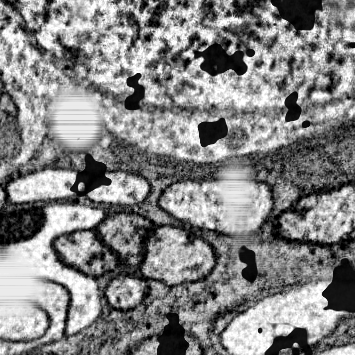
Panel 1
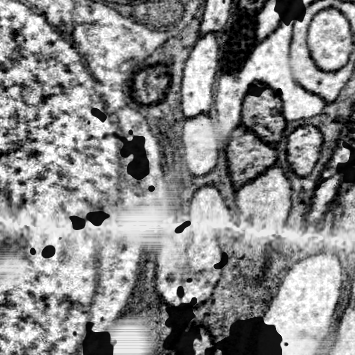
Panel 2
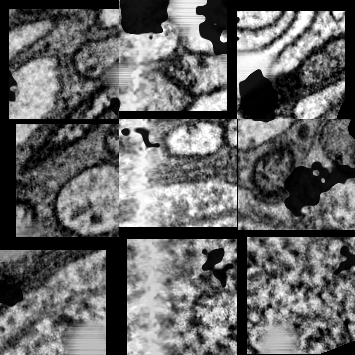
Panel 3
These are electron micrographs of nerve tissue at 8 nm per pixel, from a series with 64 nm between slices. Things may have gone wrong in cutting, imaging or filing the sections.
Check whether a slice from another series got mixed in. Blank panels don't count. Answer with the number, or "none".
none

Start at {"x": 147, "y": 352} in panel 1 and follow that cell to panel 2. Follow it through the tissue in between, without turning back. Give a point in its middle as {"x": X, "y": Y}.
{"x": 350, "y": 212}

